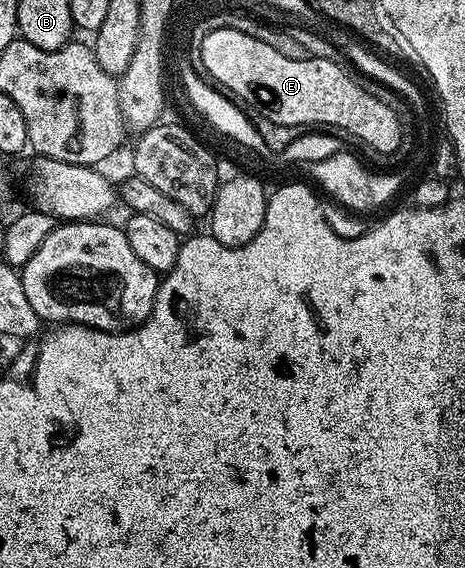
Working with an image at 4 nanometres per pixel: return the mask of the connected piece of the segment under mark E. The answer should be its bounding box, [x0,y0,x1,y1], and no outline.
[200,29,400,155]

